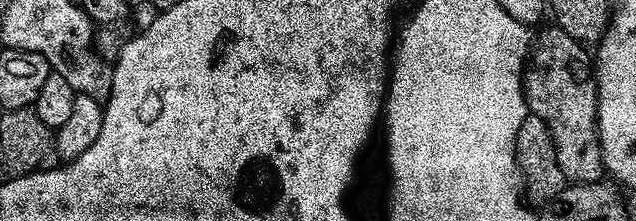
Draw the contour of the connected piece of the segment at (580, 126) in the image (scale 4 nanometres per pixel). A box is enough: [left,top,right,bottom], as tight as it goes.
[523,25,605,185]

